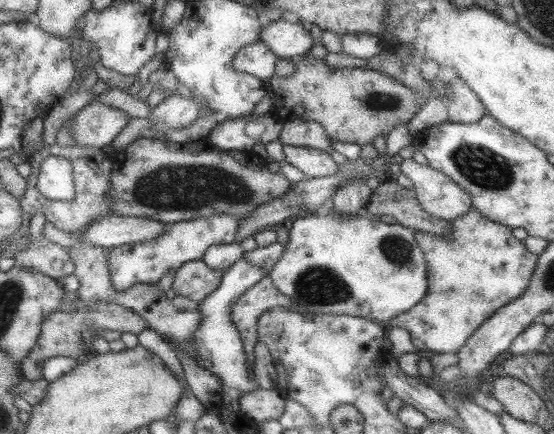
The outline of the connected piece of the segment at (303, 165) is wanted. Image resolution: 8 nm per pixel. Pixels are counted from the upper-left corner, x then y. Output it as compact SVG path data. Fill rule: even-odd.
M282 144L282 146L283 161L293 165L307 175L307 178L331 176L339 169L329 152L311 147L296 147L296 145Z

